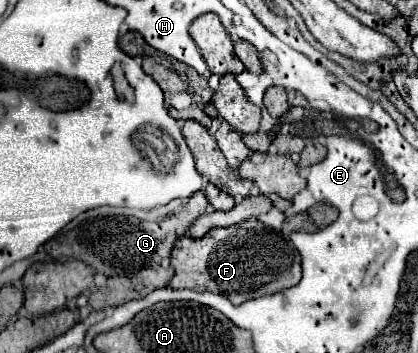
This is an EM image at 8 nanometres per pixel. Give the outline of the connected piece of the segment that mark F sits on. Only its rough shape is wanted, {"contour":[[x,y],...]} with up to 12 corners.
{"contour":[[248,219],[172,249],[174,289],[234,305],[302,279],[290,239]]}

